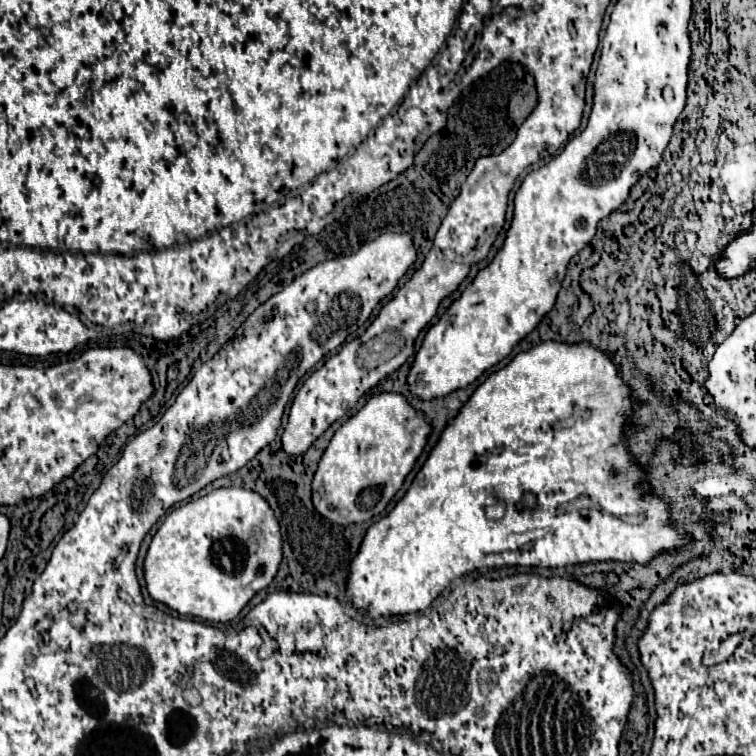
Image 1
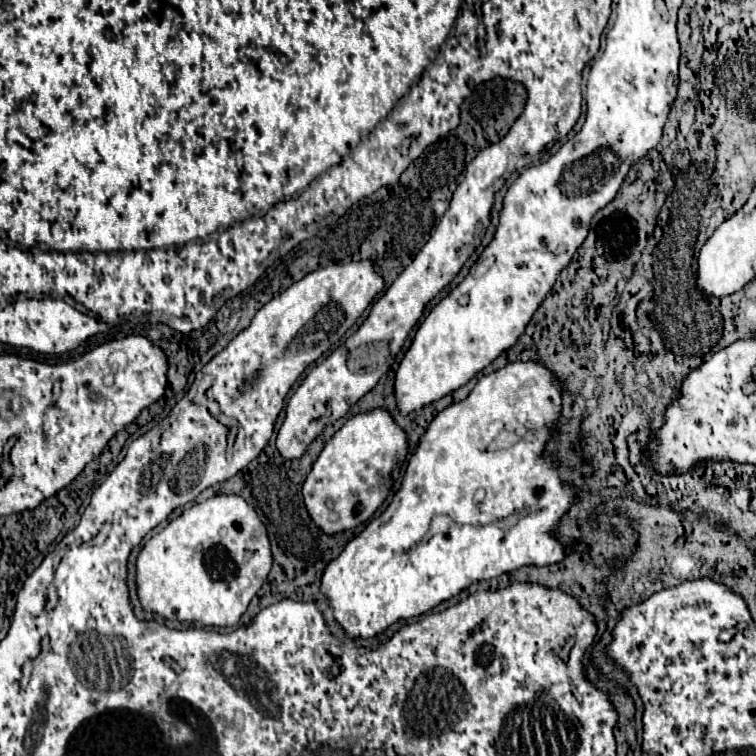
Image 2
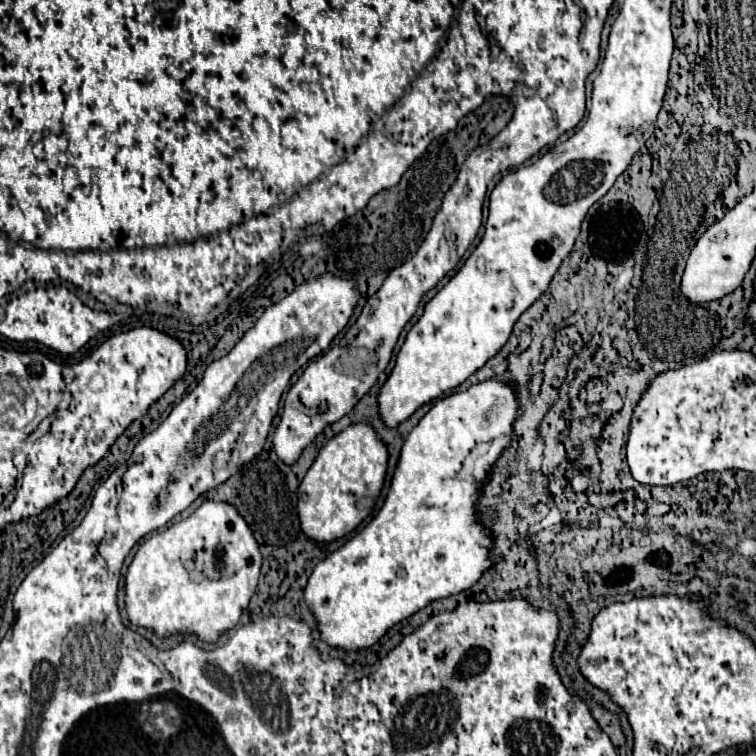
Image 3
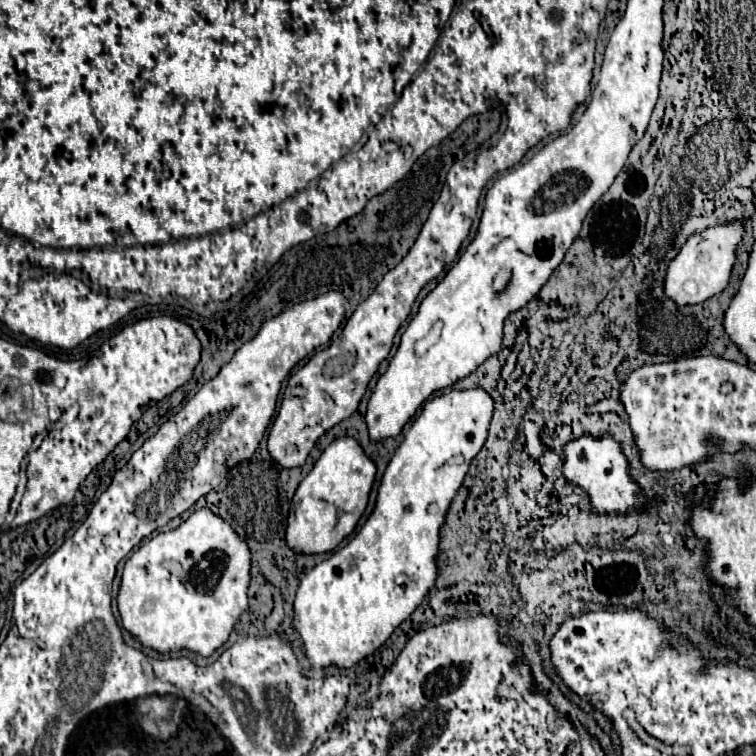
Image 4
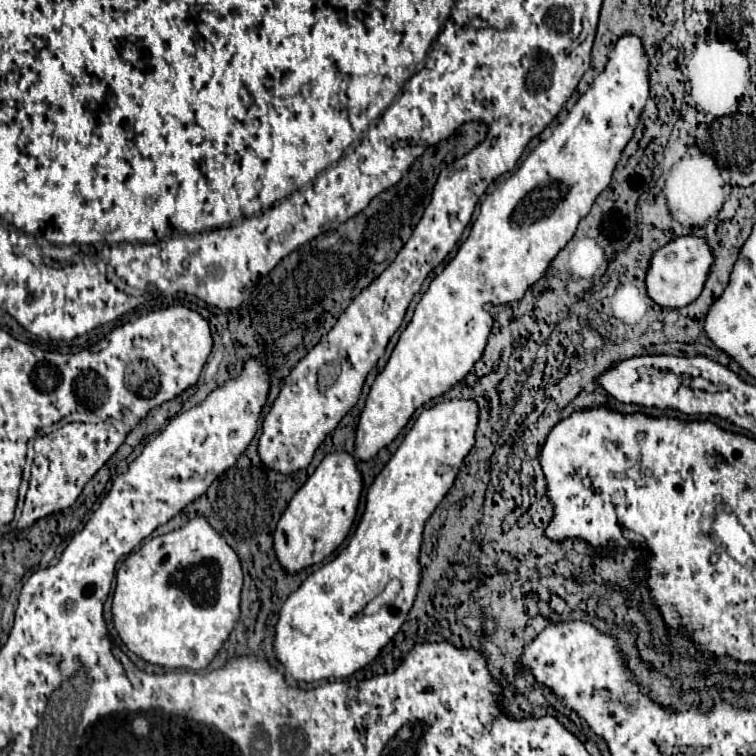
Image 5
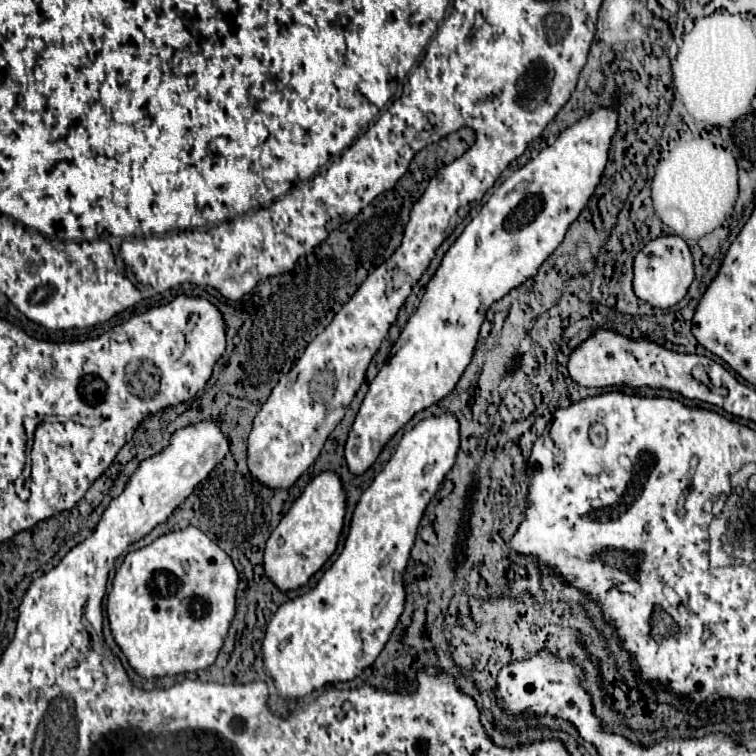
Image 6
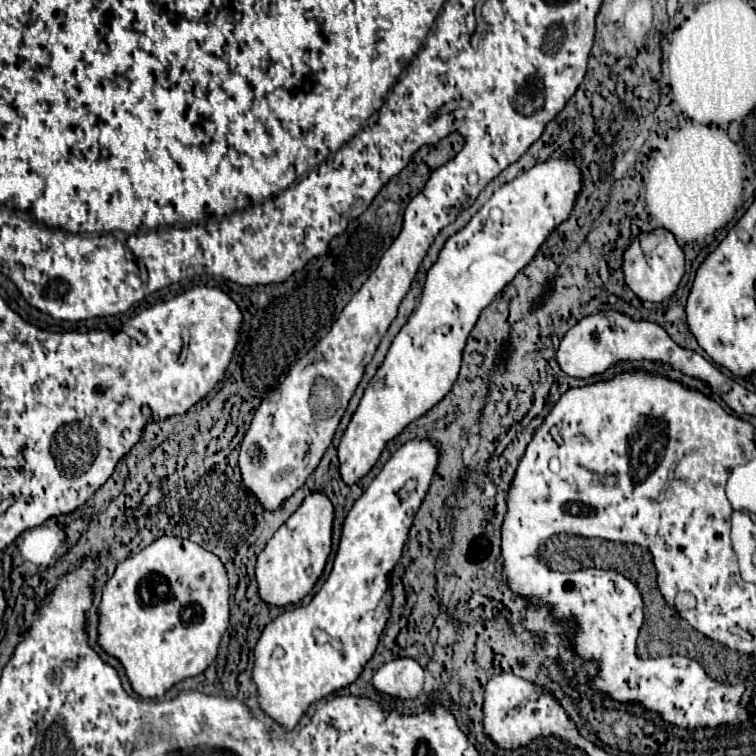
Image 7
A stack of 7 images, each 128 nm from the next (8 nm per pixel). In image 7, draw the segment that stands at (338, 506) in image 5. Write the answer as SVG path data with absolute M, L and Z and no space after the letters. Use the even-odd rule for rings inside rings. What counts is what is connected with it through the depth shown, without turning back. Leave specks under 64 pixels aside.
M312 492L288 518L288 522L284 522L278 532L268 540L266 548L260 552L256 562L258 594L266 604L276 608L286 604L298 604L310 594L316 580L322 576L326 558L330 554L332 520L334 508L330 500L320 492Z

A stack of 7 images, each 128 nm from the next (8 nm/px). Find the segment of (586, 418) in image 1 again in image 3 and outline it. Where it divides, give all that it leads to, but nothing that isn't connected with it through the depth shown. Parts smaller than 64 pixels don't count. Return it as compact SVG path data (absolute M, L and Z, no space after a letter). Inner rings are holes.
M484 380L478 382L474 386L470 386L464 392L454 392L450 396L440 398L438 402L434 402L434 406L426 412L426 416L412 428L412 432L406 436L402 450L400 450L400 458L396 462L396 470L386 494L386 500L380 508L380 512L356 534L352 536L342 548L338 548L336 552L332 552L328 558L324 558L320 564L316 564L316 568L312 570L308 584L304 588L304 600L308 604L308 608L312 610L316 622L318 622L318 632L320 638L326 646L336 648L336 650L344 650L344 652L358 652L362 648L370 648L372 644L376 644L394 624L406 620L408 616L412 616L414 612L422 610L424 606L428 606L432 600L450 596L450 594L458 594L462 590L468 590L486 568L490 568L490 558L488 558L488 548L492 544L492 536L490 532L478 522L478 516L474 512L474 500L478 496L480 486L486 482L486 472L492 468L494 460L500 456L500 452L510 444L512 438L512 422L516 418L516 398L514 398L514 390L508 384L500 384L496 380Z

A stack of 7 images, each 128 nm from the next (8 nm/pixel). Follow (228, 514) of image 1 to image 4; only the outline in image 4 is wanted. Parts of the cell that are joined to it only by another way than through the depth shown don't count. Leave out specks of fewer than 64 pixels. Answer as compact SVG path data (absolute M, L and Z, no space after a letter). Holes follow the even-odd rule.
M202 508L184 520L178 528L152 536L152 540L144 542L126 560L118 590L120 620L134 640L160 654L190 650L208 658L228 640L240 614L246 610L248 582L250 550L246 542L242 542L232 526L226 524L220 516Z

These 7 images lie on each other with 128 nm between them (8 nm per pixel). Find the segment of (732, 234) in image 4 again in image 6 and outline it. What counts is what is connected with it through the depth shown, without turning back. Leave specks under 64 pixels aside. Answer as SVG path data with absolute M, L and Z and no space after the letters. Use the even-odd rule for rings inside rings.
M680 236L654 238L634 258L634 280L632 280L634 294L656 308L676 306L684 298L692 280L694 280L692 254L688 244Z

